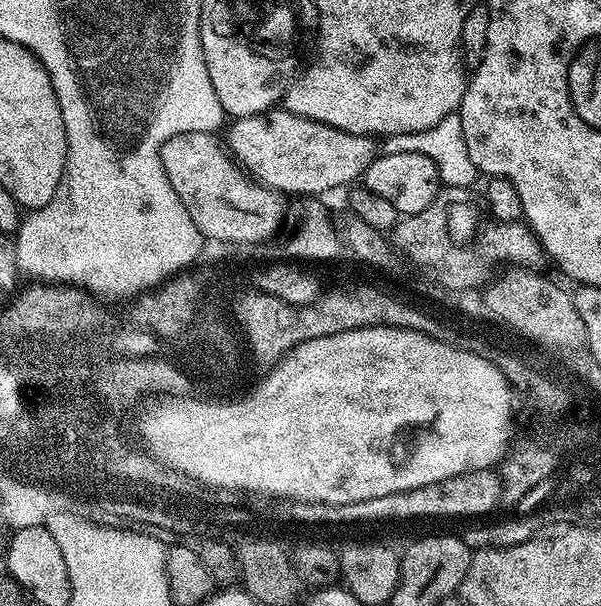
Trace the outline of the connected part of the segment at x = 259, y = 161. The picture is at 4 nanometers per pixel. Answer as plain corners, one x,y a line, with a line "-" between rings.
274,109
261,115
243,115
231,123
234,124
230,127
229,150
245,164
251,176
257,177
263,184
280,193
291,191
294,195
318,195
321,191
332,190
333,187
345,188
361,180
366,174
368,165
376,158
375,140
371,136
353,135
327,123
294,115
285,109

